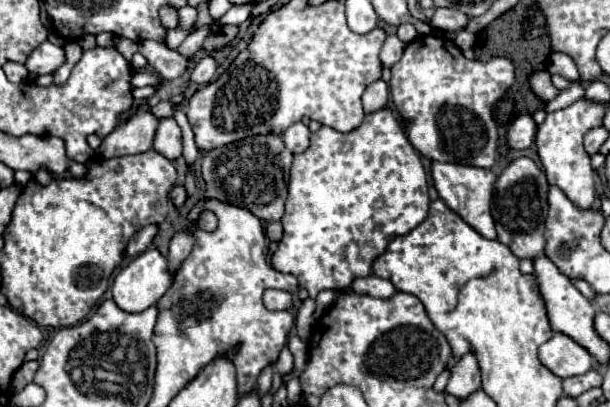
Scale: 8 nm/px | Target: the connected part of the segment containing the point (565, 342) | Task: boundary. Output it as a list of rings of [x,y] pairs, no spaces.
[[[554,333],[540,349],[540,361],[560,379],[584,375],[592,369],[594,357],[564,333]]]

